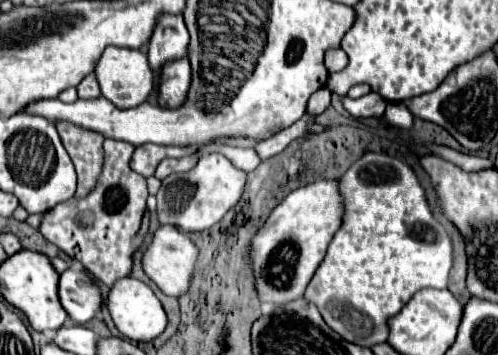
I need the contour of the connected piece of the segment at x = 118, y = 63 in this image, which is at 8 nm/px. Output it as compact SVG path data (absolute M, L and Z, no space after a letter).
M108 47L96 69L96 79L100 83L102 95L112 101L118 109L130 109L130 107L138 107L140 103L144 103L150 93L152 93L152 69L148 65L148 57L146 53L142 53L140 49L126 49L126 47Z

